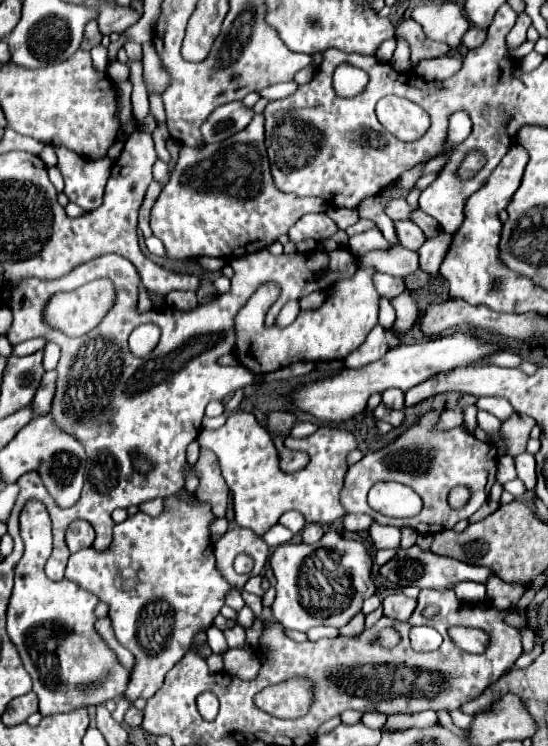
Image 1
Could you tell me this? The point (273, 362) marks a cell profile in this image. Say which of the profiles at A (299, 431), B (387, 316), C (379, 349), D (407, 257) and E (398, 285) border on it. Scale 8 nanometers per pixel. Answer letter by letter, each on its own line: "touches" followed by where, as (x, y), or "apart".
A: apart
B: touches (378, 309)
C: touches (361, 344)
D: touches (370, 265)
E: touches (374, 284)

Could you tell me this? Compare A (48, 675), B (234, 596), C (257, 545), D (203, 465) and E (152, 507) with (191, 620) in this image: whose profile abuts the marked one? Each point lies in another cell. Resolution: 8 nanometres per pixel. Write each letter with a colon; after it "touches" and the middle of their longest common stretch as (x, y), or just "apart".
A: touches (82, 587)
B: touches (226, 595)
C: touches (218, 569)
D: touches (208, 503)
E: touches (153, 515)

